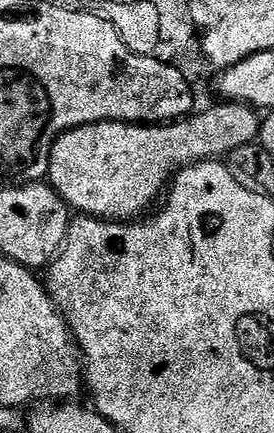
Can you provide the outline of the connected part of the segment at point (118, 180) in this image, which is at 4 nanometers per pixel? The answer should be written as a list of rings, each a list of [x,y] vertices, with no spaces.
[[[224,101],[216,104],[220,105],[212,105],[204,110],[201,108],[171,123],[103,121],[101,125],[84,125],[81,129],[72,129],[68,133],[63,133],[52,144],[50,184],[59,192],[60,198],[77,214],[125,223],[143,218],[157,204],[166,186],[184,166],[198,161],[223,158],[238,147],[253,144],[257,140],[257,110],[239,101]]]

